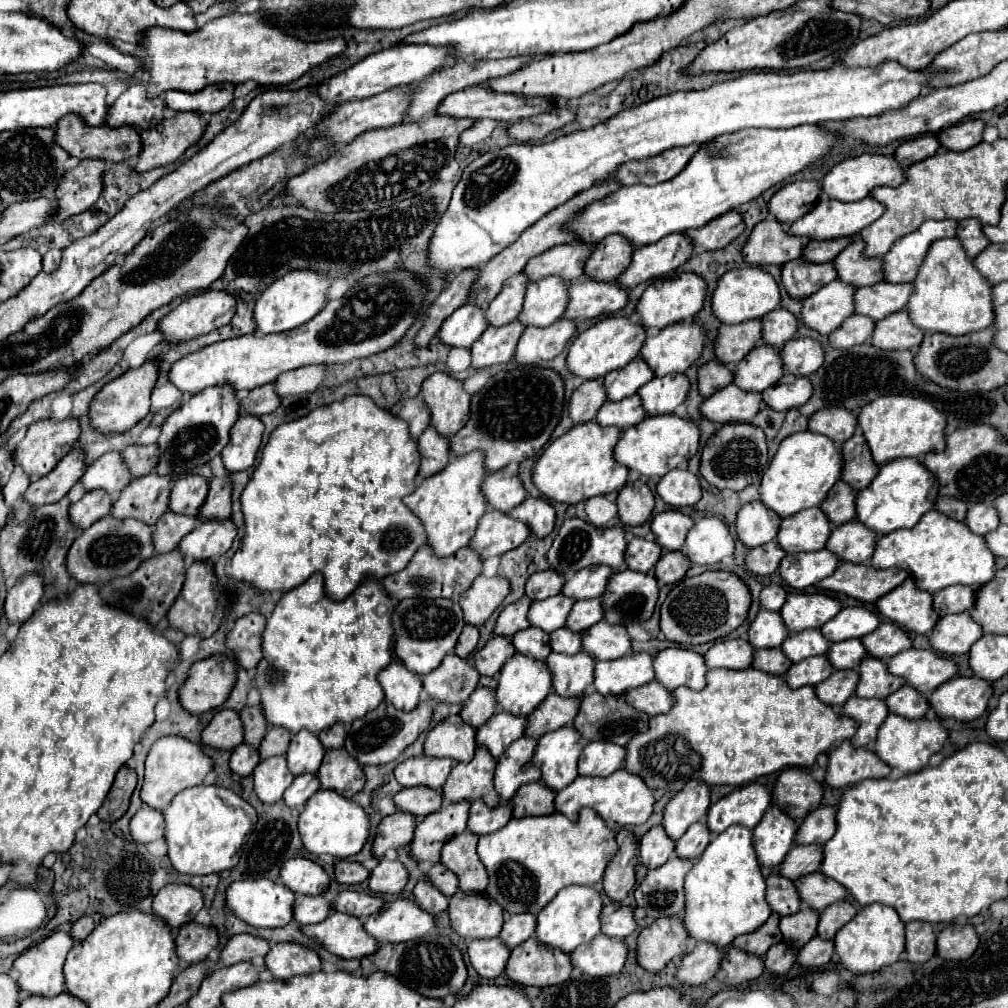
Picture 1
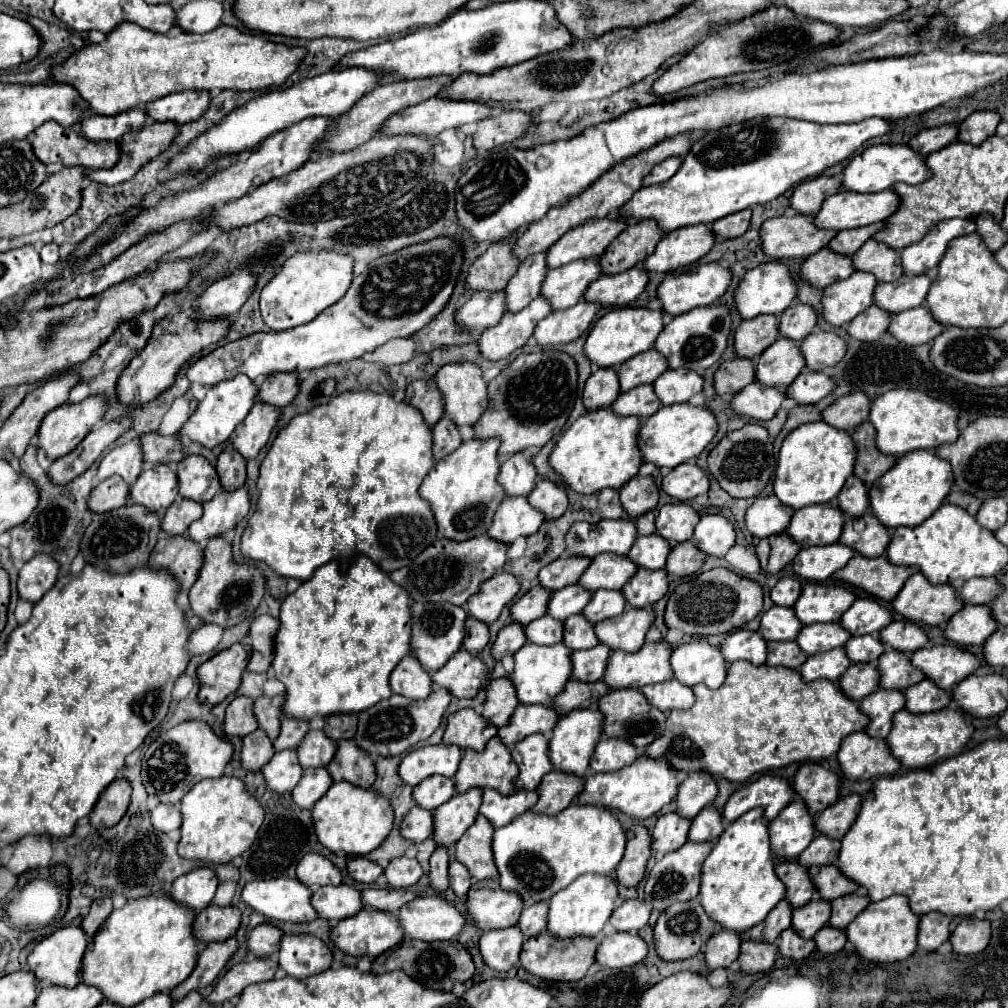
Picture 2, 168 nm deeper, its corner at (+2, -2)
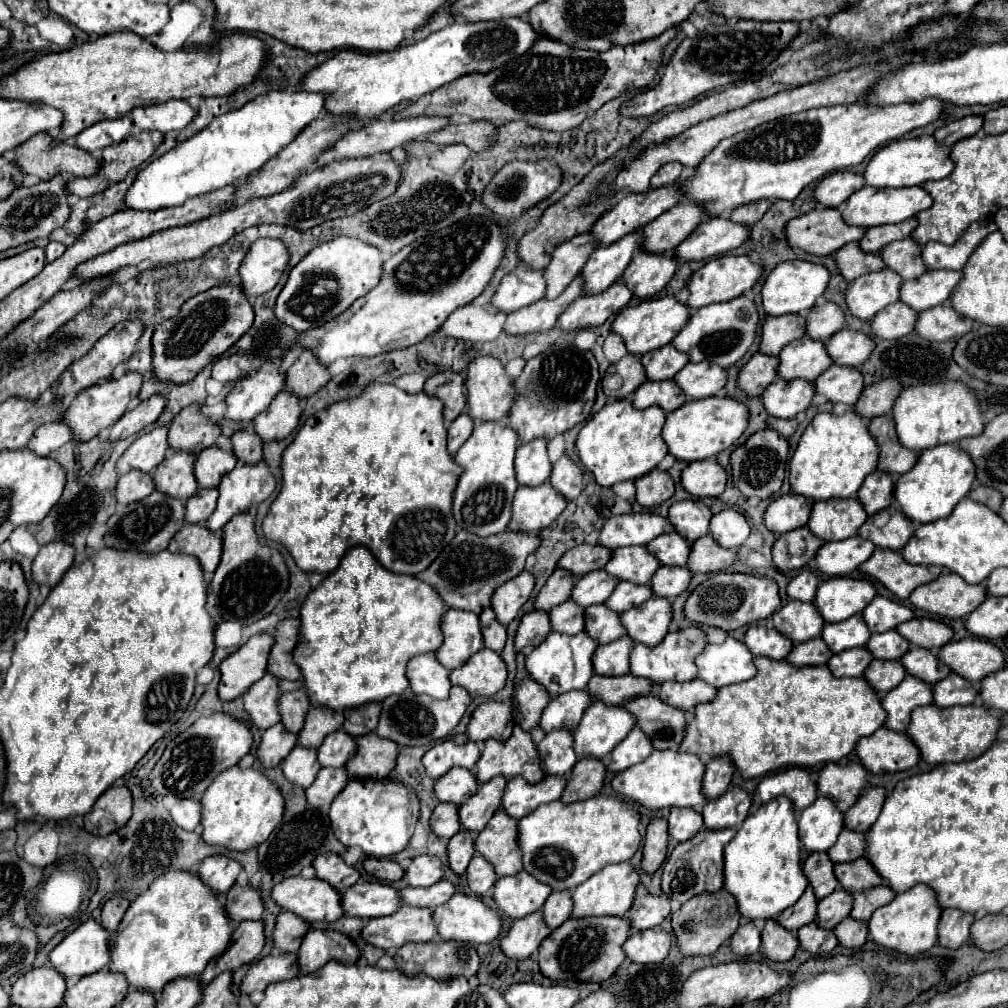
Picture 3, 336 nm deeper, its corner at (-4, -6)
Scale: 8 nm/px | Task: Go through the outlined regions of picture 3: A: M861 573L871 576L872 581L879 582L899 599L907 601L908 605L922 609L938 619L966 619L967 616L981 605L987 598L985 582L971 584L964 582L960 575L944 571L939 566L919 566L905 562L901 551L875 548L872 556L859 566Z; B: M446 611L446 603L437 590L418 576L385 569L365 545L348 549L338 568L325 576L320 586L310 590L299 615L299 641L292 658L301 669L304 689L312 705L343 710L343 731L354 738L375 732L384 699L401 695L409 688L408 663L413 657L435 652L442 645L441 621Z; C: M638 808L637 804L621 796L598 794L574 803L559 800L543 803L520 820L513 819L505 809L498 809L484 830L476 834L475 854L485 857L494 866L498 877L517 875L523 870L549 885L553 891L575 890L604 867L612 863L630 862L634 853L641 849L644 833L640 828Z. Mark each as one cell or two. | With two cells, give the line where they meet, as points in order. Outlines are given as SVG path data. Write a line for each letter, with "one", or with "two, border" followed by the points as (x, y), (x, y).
A: two, border (943, 570), (934, 580), (920, 584), (909, 595), (907, 602)
B: two, border (381, 703), (373, 701), (355, 706), (352, 709), (343, 710)
C: two, border (518, 820), (516, 841), (520, 848), (520, 861), (523, 869)

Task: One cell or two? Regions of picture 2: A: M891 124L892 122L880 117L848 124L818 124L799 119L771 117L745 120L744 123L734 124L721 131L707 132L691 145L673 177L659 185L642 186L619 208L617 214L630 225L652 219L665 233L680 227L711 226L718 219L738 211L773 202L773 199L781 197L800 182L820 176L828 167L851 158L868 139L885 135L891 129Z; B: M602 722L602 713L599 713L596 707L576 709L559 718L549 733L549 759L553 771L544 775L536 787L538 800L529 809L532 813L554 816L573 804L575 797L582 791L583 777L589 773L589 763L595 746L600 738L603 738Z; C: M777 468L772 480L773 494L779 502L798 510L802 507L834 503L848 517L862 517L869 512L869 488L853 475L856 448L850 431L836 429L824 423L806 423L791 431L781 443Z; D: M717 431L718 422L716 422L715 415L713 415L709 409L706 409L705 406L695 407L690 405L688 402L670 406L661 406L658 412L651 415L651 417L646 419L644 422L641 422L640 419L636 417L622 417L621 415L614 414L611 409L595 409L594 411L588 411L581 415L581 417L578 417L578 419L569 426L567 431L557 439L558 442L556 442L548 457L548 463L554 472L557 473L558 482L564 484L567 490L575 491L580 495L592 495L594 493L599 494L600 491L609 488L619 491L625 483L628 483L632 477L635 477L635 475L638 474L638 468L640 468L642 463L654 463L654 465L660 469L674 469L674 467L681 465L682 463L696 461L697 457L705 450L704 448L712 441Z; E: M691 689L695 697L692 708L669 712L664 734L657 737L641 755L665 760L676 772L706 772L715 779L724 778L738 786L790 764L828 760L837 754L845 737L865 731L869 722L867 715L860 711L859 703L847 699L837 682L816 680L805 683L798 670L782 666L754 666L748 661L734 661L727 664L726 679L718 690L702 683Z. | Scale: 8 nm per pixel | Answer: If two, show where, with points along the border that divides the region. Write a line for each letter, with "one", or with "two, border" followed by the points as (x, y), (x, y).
A: one
B: two, border (553, 770), (561, 770), (564, 773), (582, 778)
C: two, border (852, 473), (837, 493), (834, 502)
D: two, border (641, 422), (638, 427), (636, 445), (642, 462)
E: one

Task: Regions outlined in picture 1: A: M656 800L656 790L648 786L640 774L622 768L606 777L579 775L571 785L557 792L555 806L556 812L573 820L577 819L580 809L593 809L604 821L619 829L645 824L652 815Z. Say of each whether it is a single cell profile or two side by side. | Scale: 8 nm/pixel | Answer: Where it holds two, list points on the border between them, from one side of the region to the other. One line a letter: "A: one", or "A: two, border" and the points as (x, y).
A: one

